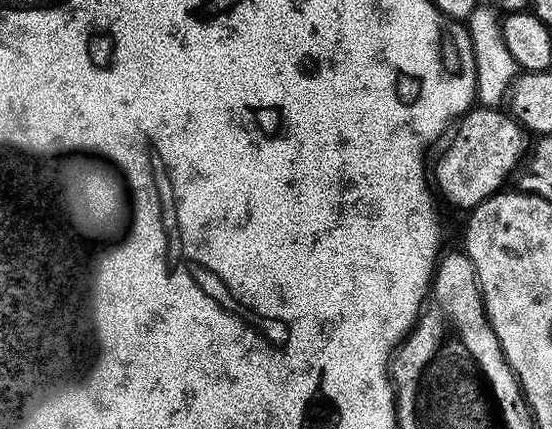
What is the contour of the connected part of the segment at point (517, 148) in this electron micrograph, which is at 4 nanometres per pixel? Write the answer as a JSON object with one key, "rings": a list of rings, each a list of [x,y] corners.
{"rings":[[[477,104],[461,115],[444,146],[445,151],[431,166],[432,185],[440,197],[442,194],[451,205],[468,212],[504,187],[501,185],[508,180],[509,173],[513,169],[514,173],[526,157],[531,138],[512,114],[501,108]]]}

